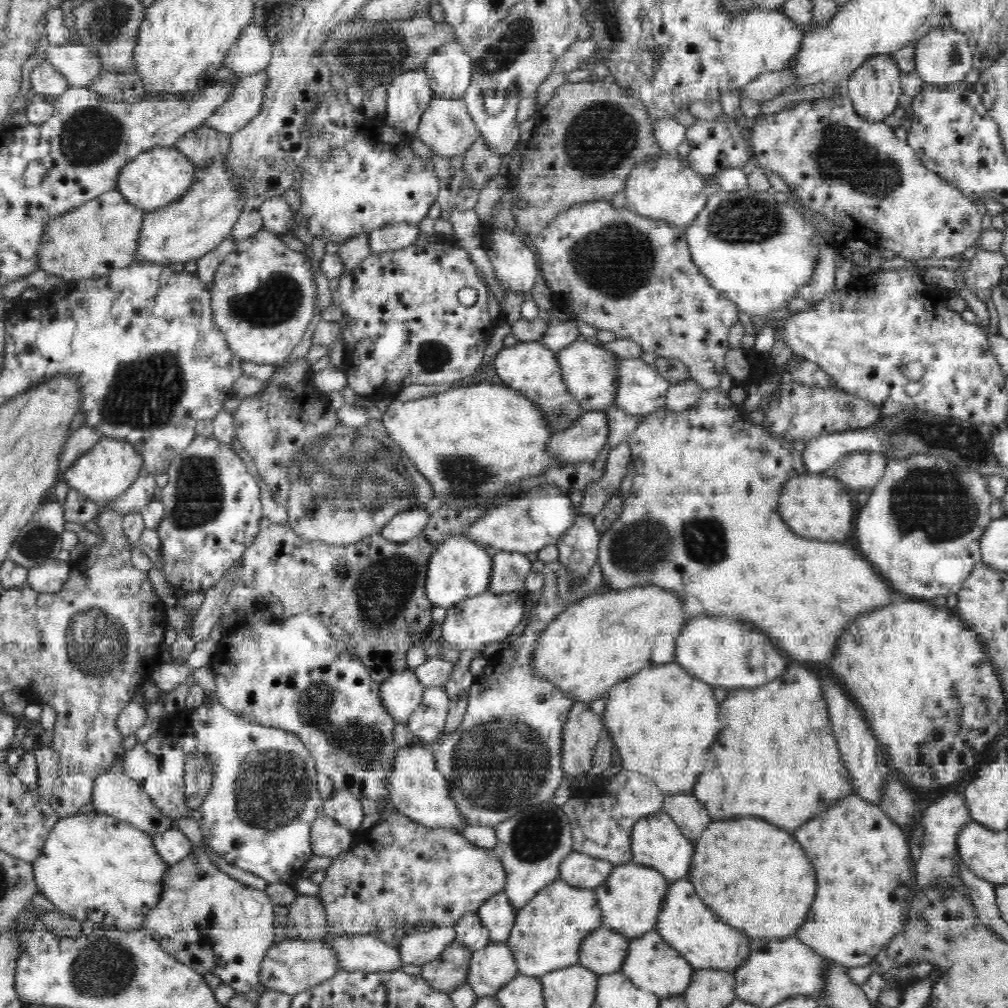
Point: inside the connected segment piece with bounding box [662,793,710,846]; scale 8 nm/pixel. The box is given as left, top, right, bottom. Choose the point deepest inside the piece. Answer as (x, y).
(686, 811)

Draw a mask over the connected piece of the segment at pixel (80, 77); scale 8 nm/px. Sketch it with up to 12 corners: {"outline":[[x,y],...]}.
{"outline":[[50,43],[46,60],[70,87],[88,89],[104,71],[80,43]]}

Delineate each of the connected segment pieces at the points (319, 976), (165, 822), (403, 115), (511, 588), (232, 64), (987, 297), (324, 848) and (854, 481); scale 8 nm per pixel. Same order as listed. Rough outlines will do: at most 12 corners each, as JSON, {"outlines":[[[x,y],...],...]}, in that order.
{"outlines":[[[286,939],[262,961],[266,991],[294,996],[340,970],[330,939]],[[121,760],[96,778],[91,803],[153,836],[177,827],[161,816]],[[423,68],[387,86],[387,123],[417,137],[435,92]],[[520,551],[493,556],[488,591],[523,598],[531,562]],[[244,26],[223,65],[238,78],[268,68],[264,30]],[[977,251],[963,274],[966,288],[990,305],[1006,264],[1001,251]],[[321,814],[311,828],[316,856],[350,849],[351,831]],[[876,451],[841,458],[832,474],[848,488],[870,488],[888,458]]]}

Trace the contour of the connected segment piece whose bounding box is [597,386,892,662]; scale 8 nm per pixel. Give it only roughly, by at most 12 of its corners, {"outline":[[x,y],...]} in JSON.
{"outline":[[720,386],[645,415],[610,591],[698,596],[793,662],[892,600],[779,496],[807,473]]}

